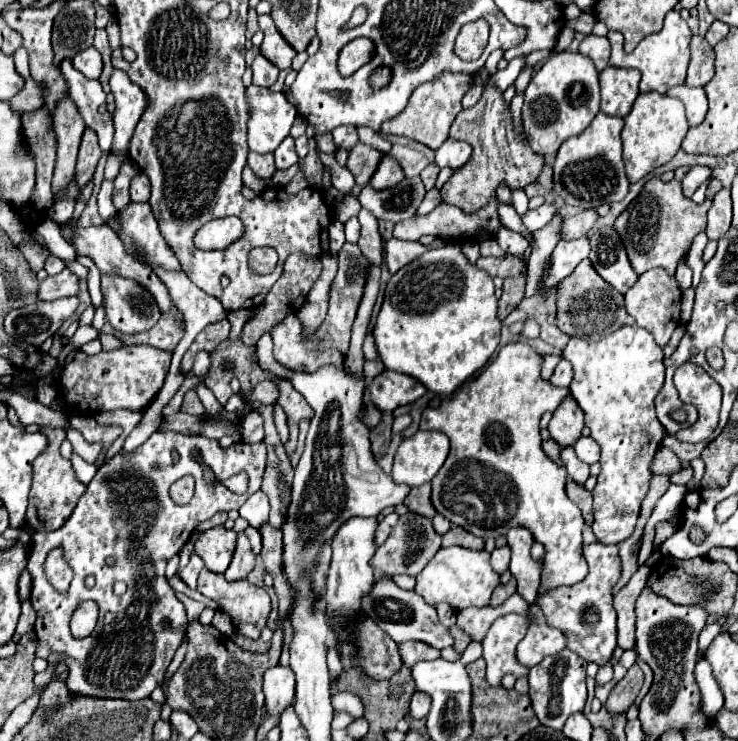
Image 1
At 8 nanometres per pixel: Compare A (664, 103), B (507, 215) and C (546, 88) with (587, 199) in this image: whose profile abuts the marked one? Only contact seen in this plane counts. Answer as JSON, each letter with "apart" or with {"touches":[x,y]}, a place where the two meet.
{"A":{"touches":[621,152]},"B":"apart","C":{"touches":[575,135]}}

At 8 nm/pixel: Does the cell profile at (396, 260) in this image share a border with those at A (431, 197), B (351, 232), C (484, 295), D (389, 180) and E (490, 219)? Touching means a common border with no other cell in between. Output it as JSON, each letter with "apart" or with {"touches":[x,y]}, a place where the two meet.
{"A":"apart","B":"apart","C":{"touches":[418,257]},"D":"apart","E":{"touches":[405,239]}}

